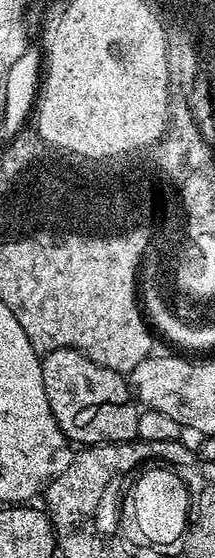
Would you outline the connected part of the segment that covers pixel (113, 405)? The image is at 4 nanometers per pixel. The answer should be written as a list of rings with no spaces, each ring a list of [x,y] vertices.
[[[59,348],[53,352],[43,353],[40,369],[51,419],[54,421],[55,427],[57,424],[70,439],[77,440],[77,445],[122,444],[137,439],[138,418],[141,409],[134,399],[134,392],[129,381],[121,373],[94,362],[89,356],[84,356],[73,348]]]

